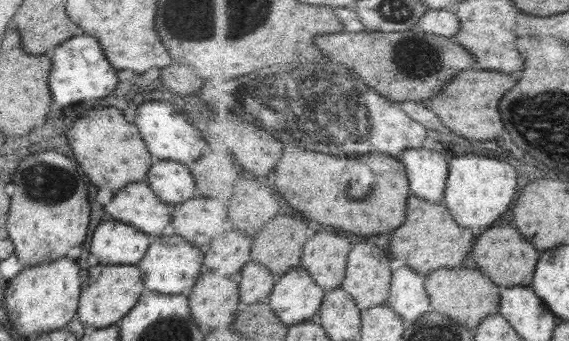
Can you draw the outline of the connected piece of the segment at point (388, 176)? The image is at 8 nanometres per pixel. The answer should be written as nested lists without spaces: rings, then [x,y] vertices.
[[[288,146],[284,148],[284,156],[276,166],[278,172],[276,186],[286,198],[306,198],[306,200],[288,200],[288,202],[320,224],[328,224],[328,226],[350,230],[354,234],[368,234],[368,236],[382,234],[392,228],[400,228],[406,222],[406,208],[408,208],[406,200],[410,196],[409,172],[406,172],[406,166],[386,153],[378,156],[362,156],[360,160],[356,160],[362,164],[370,164],[370,168],[378,176],[378,182],[374,184],[370,196],[364,200],[356,200],[342,190],[342,172],[348,170],[350,162],[354,160],[312,152],[298,146]]]

